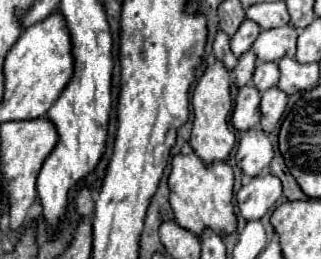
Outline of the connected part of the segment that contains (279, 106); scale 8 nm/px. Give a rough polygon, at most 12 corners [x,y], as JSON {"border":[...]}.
{"border":[[278,87],[262,93],[262,121],[266,133],[276,129],[288,95]]}

